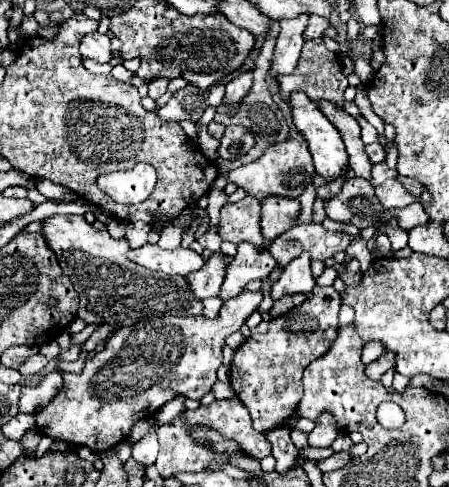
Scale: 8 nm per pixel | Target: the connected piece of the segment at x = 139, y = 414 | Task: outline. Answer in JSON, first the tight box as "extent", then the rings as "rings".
{"extent":[36,291,260,451],"rings":[[[260,291],[240,293],[228,299],[214,319],[162,315],[116,329],[106,339],[104,351],[88,357],[80,373],[60,371],[64,385],[46,409],[36,413],[38,429],[54,441],[106,451],[124,441],[136,421],[154,417],[176,395],[202,399],[218,381],[216,371],[222,365],[224,339],[240,329],[260,301]]]}

